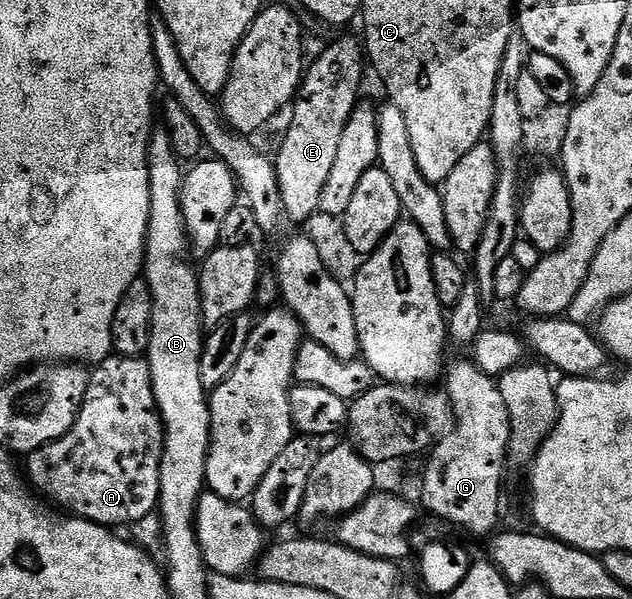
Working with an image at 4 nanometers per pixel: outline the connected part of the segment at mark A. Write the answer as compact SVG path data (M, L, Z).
M114 353L90 374L89 393L72 429L61 439L40 447L28 456L27 479L50 504L56 505L62 512L100 523L102 527L125 529L158 510L159 469L163 448L165 422L157 407L148 358Z

